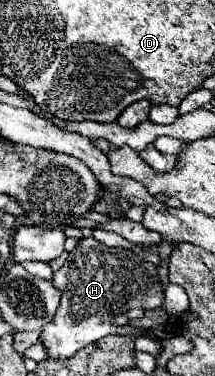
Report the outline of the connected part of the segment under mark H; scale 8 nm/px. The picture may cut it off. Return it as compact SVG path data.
M81 238L69 252L65 264L53 274L53 284L63 292L61 306L51 324L41 332L49 358L71 358L77 350L115 334L113 316L131 308L155 310L163 304L163 286L157 266L137 256L133 250L109 248L91 238Z

